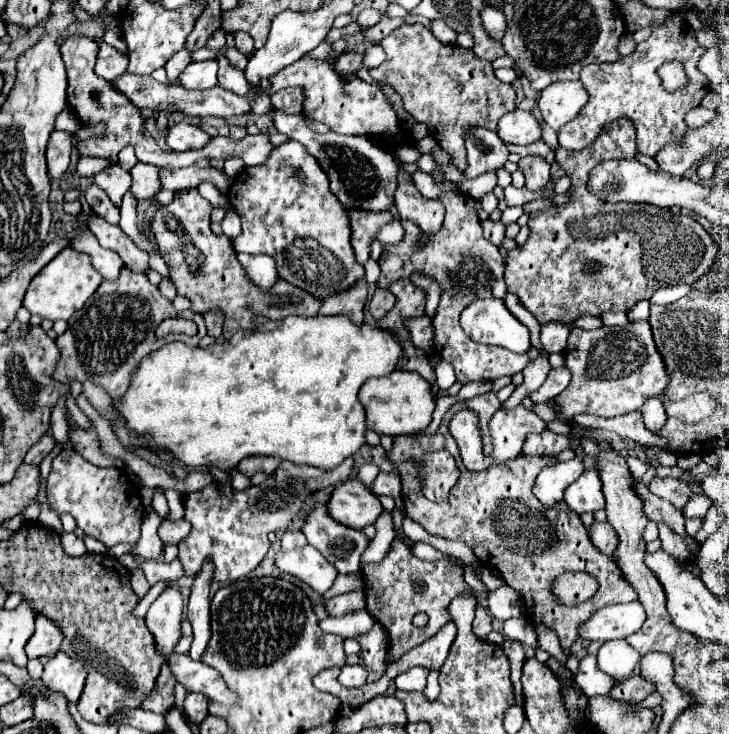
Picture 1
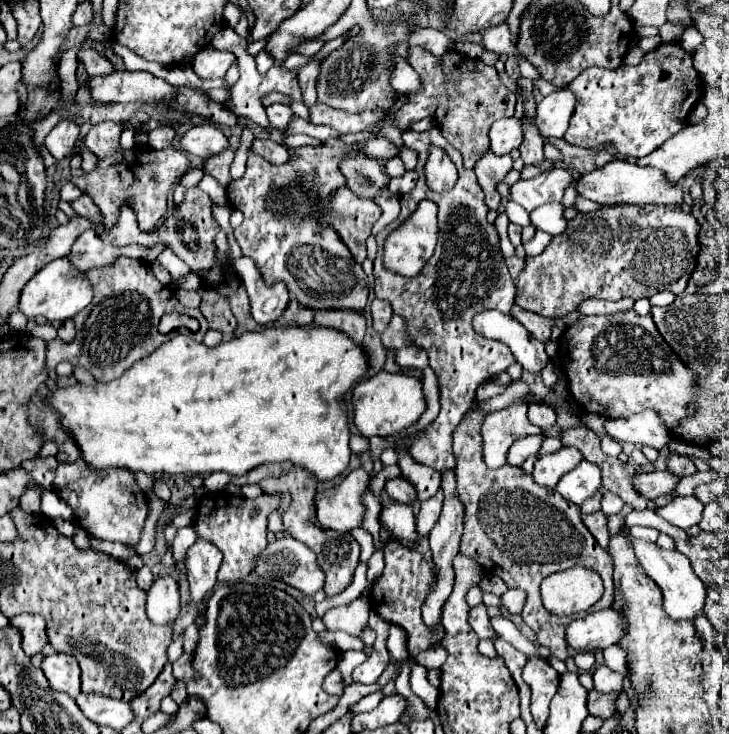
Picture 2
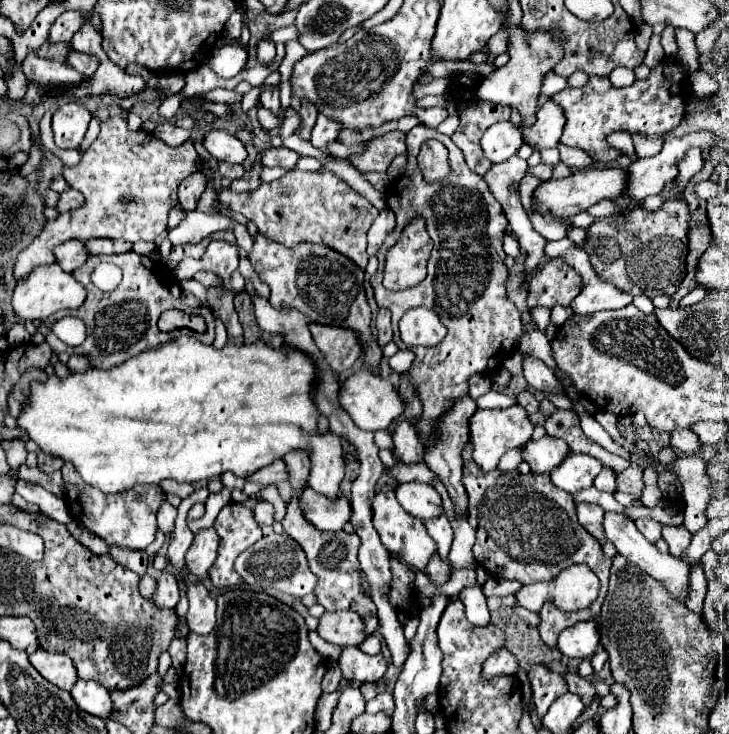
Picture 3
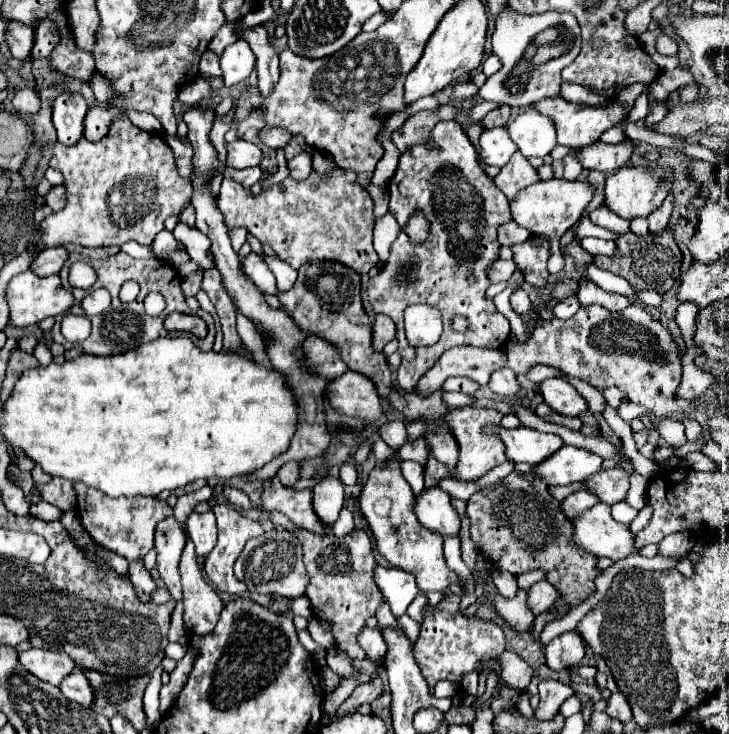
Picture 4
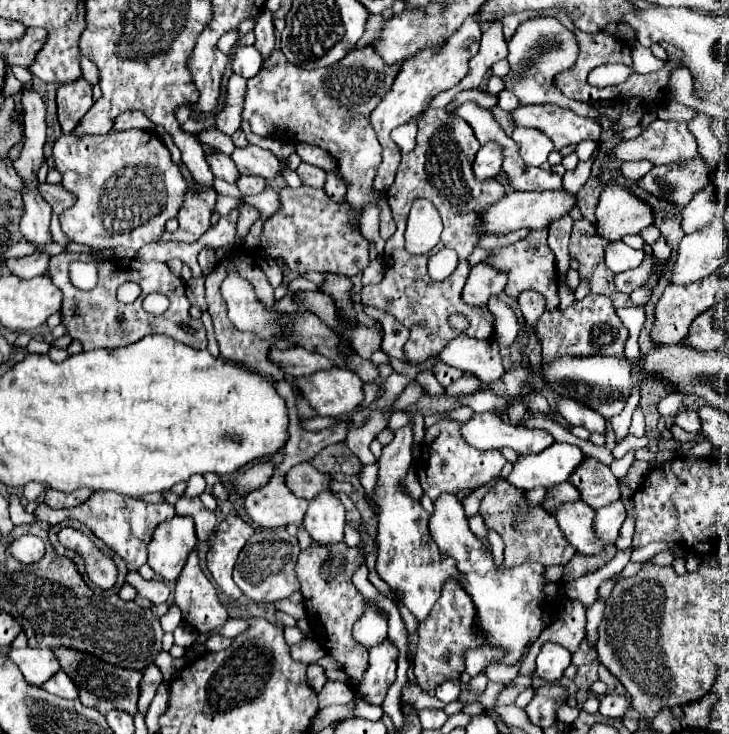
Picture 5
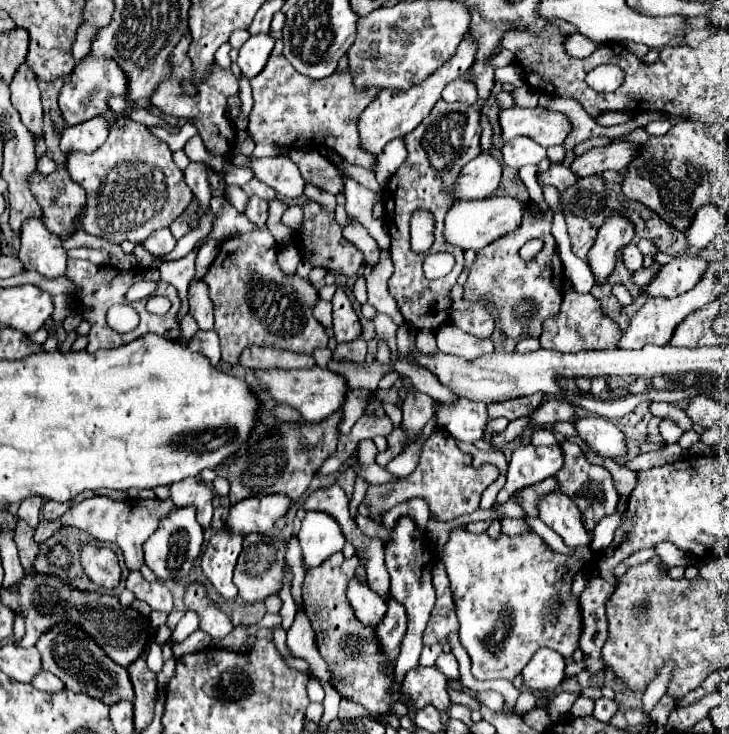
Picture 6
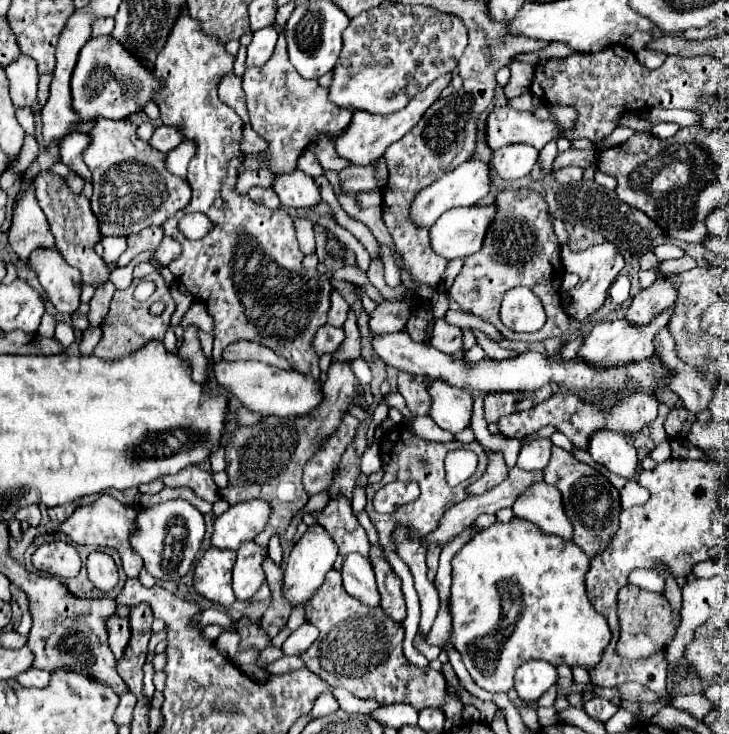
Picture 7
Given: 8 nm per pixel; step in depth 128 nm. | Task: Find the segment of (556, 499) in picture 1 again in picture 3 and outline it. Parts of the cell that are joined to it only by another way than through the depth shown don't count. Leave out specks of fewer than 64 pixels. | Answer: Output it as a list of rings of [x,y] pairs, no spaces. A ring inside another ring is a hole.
[[[544,436],[542,440],[530,440],[524,446],[524,460],[530,464],[534,474],[550,474],[562,460],[570,454],[570,446],[552,436]]]

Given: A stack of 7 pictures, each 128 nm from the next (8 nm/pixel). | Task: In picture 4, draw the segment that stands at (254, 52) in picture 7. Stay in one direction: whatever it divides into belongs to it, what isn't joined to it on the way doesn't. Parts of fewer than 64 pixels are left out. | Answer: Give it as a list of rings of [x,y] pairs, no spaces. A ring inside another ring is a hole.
[[[244,40],[230,44],[220,54],[220,68],[222,68],[224,84],[234,86],[238,82],[244,82],[254,70],[254,64],[256,64],[256,56]]]

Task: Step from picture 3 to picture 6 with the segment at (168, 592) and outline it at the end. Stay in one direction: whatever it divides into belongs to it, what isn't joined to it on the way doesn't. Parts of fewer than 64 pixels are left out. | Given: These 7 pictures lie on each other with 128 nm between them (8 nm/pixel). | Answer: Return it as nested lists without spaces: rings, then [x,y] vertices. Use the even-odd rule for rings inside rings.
[[[192,506],[188,508],[176,508],[170,516],[166,516],[158,530],[144,542],[144,560],[146,566],[158,576],[160,582],[166,580],[176,580],[188,576],[190,568],[194,566],[194,560],[200,554],[204,542],[204,530],[196,522],[196,510]]]

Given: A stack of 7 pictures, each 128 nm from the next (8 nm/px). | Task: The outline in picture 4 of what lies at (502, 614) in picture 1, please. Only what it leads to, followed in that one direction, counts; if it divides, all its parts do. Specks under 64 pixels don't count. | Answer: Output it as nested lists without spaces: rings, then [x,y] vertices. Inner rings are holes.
[[[536,582],[530,586],[528,590],[528,608],[532,610],[534,616],[540,616],[544,614],[556,600],[556,590],[546,582]]]

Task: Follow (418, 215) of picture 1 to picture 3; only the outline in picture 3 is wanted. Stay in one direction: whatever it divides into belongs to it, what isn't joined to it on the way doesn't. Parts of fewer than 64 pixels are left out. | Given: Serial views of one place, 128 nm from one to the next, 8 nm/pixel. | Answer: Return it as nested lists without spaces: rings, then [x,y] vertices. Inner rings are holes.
[[[416,216],[400,232],[398,242],[386,252],[384,286],[404,290],[416,286],[426,276],[426,262],[432,252],[432,238],[422,216]]]

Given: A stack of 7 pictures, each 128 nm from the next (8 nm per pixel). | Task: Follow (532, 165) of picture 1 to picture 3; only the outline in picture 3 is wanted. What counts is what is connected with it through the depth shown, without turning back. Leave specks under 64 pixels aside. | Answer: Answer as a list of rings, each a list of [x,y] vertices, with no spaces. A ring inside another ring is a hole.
[[[520,26],[510,28],[510,44],[508,44],[510,62],[502,68],[496,68],[488,78],[484,78],[478,86],[478,96],[496,104],[518,108],[522,122],[520,128],[530,128],[536,122],[536,100],[540,96],[540,82],[546,72],[552,70],[556,60],[562,56],[562,46],[546,32],[534,32],[526,36]]]

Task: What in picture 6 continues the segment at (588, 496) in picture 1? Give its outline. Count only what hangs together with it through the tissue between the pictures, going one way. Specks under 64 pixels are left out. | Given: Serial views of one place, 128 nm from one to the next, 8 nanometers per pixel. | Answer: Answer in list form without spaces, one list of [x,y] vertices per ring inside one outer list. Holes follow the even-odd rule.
[[[662,420],[660,422],[660,436],[664,438],[666,444],[678,442],[678,438],[682,436],[682,428],[678,428],[672,420]],[[560,444],[544,446],[544,448],[532,448],[532,446],[520,446],[514,450],[506,484],[498,492],[498,504],[504,504],[512,492],[524,490],[536,482],[542,482],[550,476],[556,476],[556,472],[564,466],[564,456]]]

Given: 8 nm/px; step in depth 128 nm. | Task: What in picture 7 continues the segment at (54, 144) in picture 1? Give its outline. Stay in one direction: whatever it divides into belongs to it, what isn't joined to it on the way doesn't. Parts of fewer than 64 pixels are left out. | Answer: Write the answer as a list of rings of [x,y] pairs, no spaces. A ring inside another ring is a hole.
[[[110,36],[92,38],[84,44],[70,80],[72,108],[84,122],[94,120],[96,116],[122,120],[132,112],[142,110],[156,88],[160,88],[160,84],[154,80],[154,72],[136,64],[136,58]]]

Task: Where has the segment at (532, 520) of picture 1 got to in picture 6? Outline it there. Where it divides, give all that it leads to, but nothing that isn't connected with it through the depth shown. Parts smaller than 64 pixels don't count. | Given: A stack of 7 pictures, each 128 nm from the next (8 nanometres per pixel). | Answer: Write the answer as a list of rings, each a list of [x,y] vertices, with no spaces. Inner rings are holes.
[[[504,518],[502,520],[502,532],[508,534],[508,536],[518,536],[518,534],[530,532],[530,526],[528,526],[526,520],[510,520],[510,518]]]

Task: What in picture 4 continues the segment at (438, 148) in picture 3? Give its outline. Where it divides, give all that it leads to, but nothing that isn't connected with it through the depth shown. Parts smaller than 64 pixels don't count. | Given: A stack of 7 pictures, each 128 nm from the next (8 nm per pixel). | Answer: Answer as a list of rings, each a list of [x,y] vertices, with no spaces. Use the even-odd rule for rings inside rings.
[[[444,104],[438,106],[436,110],[424,110],[418,114],[412,114],[406,118],[404,126],[398,128],[394,132],[394,146],[400,148],[400,154],[408,150],[408,146],[416,146],[417,144],[427,144],[430,139],[430,133],[438,120],[454,120],[458,114],[458,108]]]

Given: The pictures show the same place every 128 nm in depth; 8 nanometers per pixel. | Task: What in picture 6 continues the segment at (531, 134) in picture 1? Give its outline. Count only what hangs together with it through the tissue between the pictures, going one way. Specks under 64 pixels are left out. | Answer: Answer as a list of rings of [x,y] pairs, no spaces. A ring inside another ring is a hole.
[[[480,152],[474,160],[470,160],[456,182],[456,198],[458,200],[480,200],[488,198],[500,184],[502,164],[486,152]]]

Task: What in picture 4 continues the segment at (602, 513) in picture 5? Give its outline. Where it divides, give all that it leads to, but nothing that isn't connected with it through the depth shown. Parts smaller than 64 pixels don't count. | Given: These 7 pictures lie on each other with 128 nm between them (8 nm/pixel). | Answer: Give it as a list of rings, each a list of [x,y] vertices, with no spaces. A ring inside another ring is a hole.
[[[618,502],[618,504],[612,506],[612,516],[614,516],[614,520],[624,522],[624,524],[630,524],[630,522],[636,518],[636,514],[638,514],[638,510],[630,508],[626,502]]]

